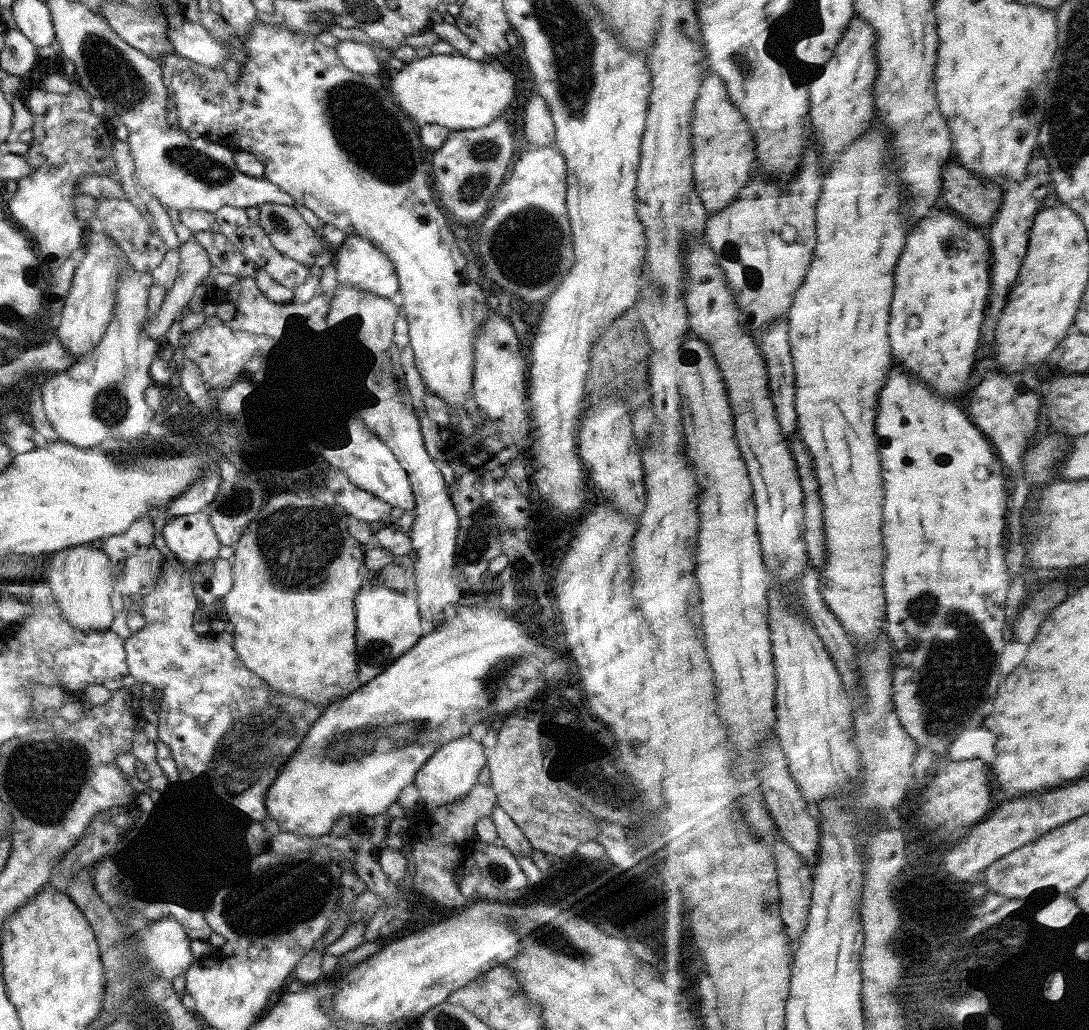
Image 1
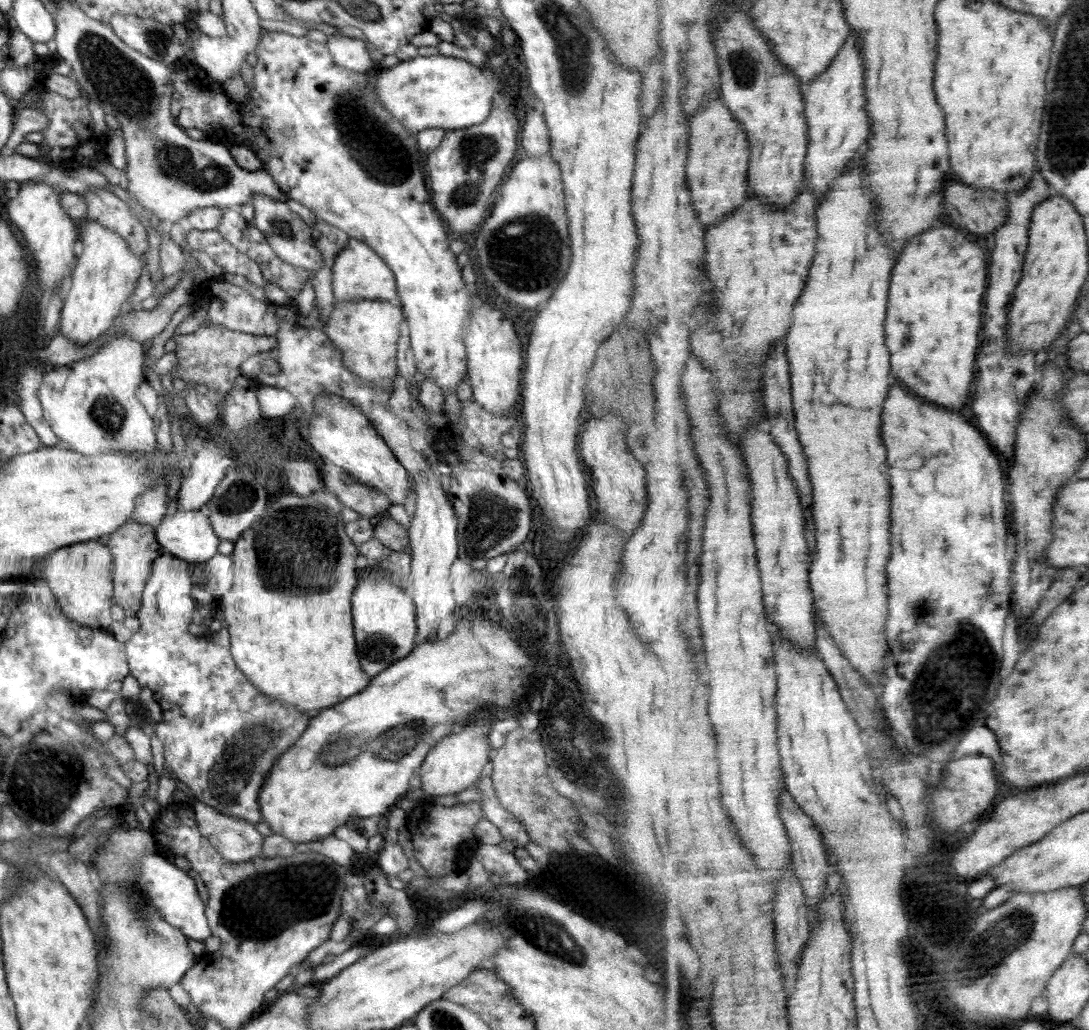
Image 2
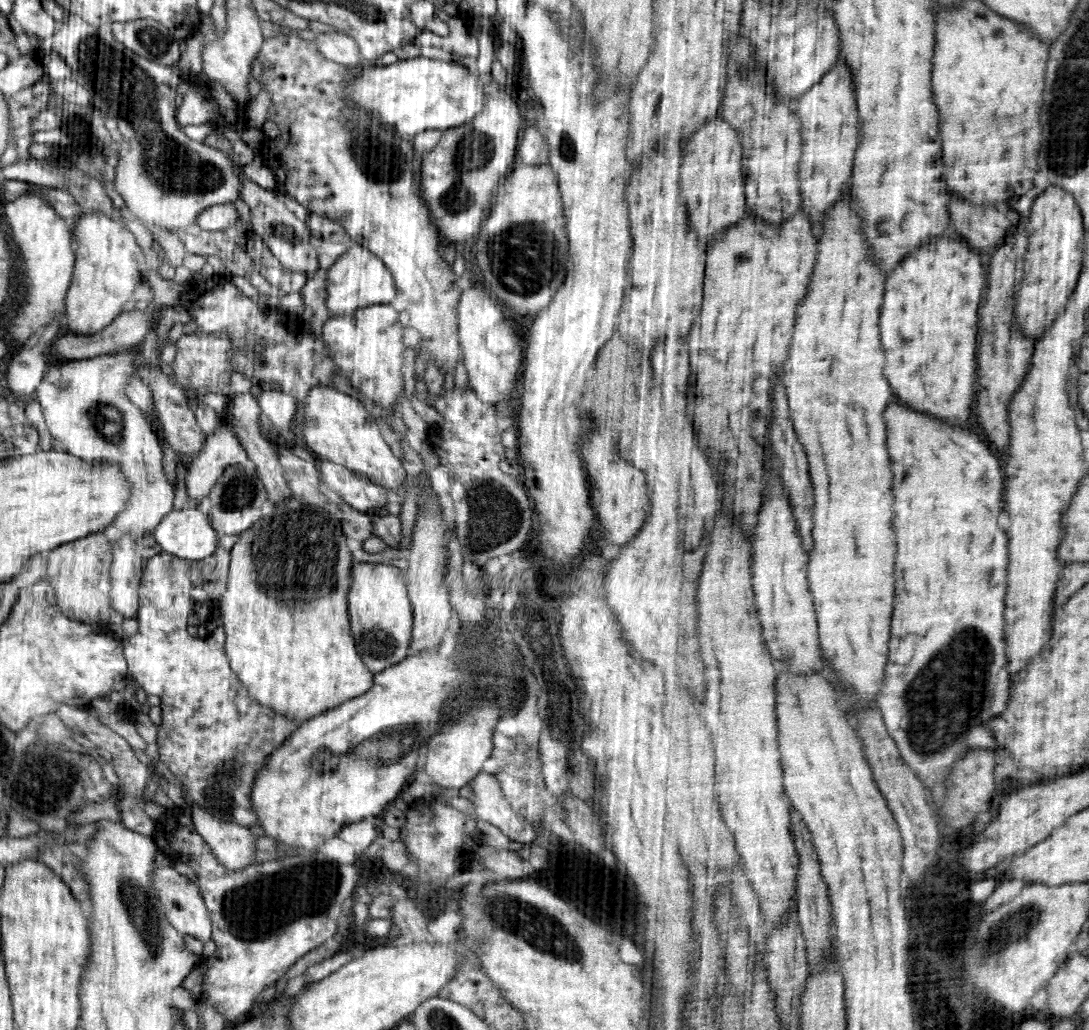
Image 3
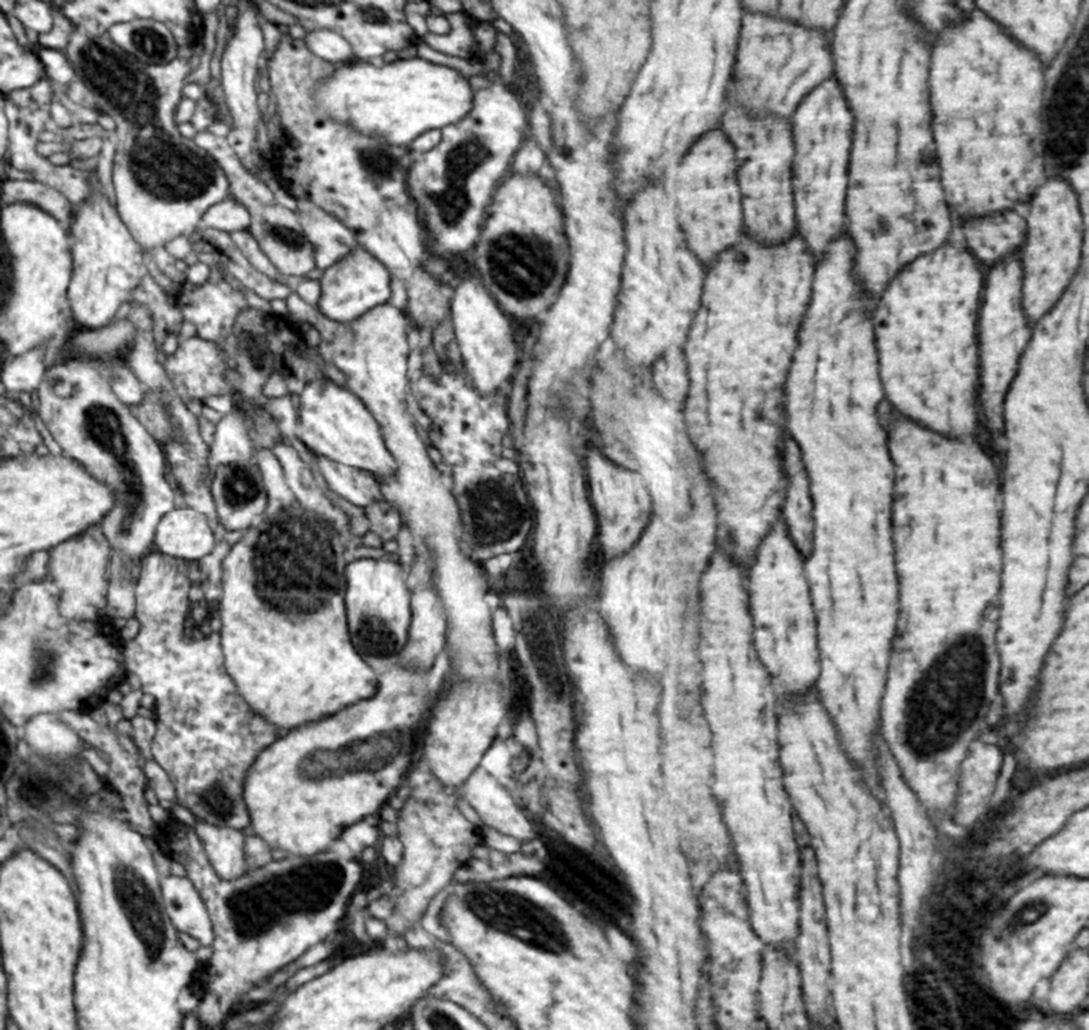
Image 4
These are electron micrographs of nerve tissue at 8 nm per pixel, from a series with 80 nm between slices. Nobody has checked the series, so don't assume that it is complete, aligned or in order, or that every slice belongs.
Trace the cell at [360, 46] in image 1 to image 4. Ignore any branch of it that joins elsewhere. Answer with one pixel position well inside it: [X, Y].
[328, 45]

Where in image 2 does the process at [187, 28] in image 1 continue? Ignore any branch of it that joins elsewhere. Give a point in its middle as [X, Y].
[222, 61]

